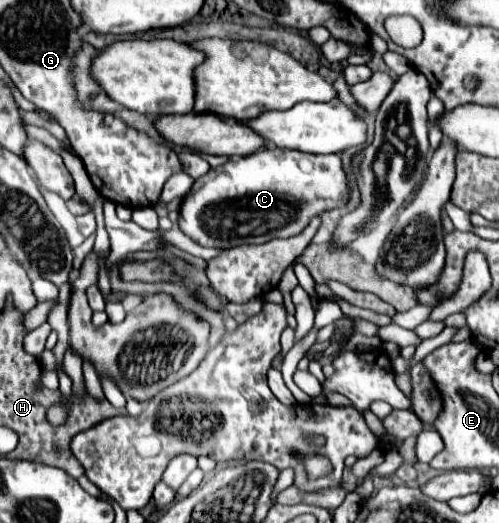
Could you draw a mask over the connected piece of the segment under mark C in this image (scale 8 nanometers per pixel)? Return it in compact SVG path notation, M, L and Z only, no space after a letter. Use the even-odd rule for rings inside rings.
M265 148L261 152L255 152L253 156L231 158L223 166L213 168L205 176L197 178L193 188L189 190L189 196L185 196L181 204L179 228L191 240L209 248L229 250L241 244L265 244L273 238L297 236L315 216L345 206L349 202L349 194L351 186L339 154L317 156L299 150Z

